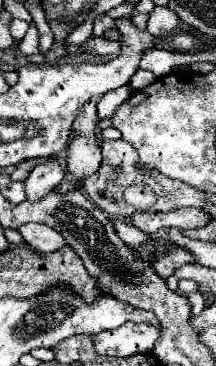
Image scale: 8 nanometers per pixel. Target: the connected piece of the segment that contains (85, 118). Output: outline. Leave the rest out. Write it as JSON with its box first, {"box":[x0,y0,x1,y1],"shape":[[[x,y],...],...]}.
{"box":[54,99,100,193],"shape":[[[90,99],[74,119],[74,135],[66,149],[66,175],[54,193],[68,193],[78,187],[78,183],[90,175],[94,175],[100,167],[100,143],[96,137],[96,103],[98,99]]]}

